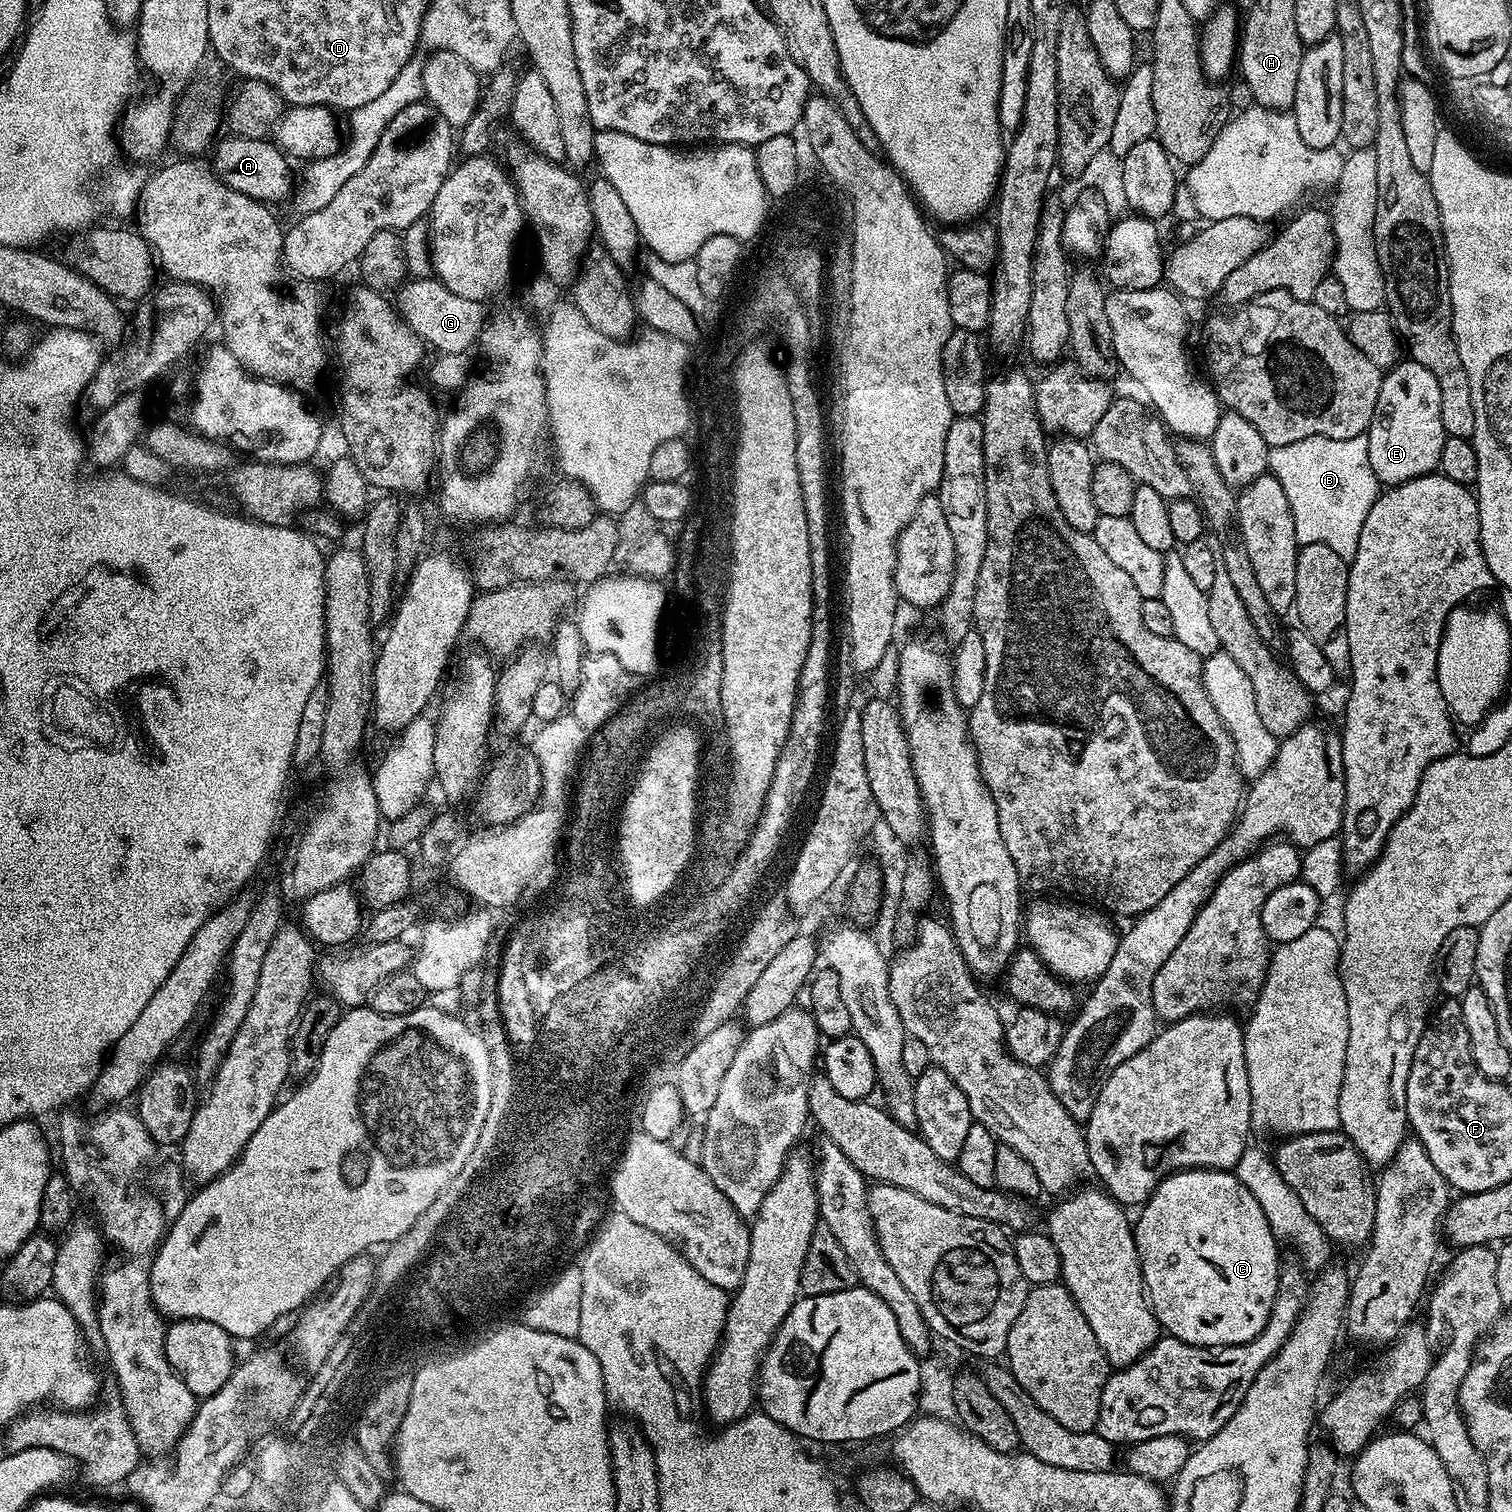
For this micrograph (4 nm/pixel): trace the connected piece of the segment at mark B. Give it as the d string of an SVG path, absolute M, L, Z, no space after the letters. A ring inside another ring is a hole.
M1367 435L1354 438L1311 436L1302 442L1269 448L1268 466L1271 475L1282 482L1290 510L1294 514L1297 545L1330 546L1338 558L1351 562L1358 554L1358 537L1362 522L1370 514L1370 506L1380 496L1382 485L1370 470Z

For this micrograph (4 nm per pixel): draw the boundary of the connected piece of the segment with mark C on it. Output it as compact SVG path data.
M1189 1168L1182 1172L1173 1172L1155 1188L1151 1198L1144 1201L1139 1212L1140 1217L1137 1220L1135 1217L1134 1220L1134 1231L1140 1269L1144 1275L1144 1291L1148 1293L1148 1302L1152 1305L1152 1313L1156 1315L1156 1320L1167 1335L1199 1348L1230 1348L1237 1344L1250 1342L1268 1325L1268 1319L1276 1301L1282 1267L1280 1252L1276 1249L1278 1239L1271 1232L1270 1222L1263 1214L1257 1199L1254 1198L1253 1194L1250 1194L1250 1190L1243 1185L1243 1182L1235 1174L1228 1170L1217 1170L1215 1168Z

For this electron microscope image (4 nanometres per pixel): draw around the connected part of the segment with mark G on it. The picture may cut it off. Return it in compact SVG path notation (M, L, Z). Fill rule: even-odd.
M413 280L400 285L394 296L400 317L427 345L436 347L437 353L458 354L468 352L479 341L485 327L485 305L479 300L461 298L454 290L446 290L441 280ZM397 295L397 296L396 296Z

